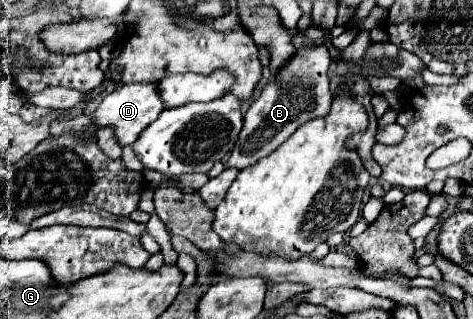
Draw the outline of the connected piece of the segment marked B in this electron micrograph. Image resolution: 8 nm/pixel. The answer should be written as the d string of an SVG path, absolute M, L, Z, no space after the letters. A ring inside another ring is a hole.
M324 45L298 49L294 59L290 59L280 69L278 75L270 77L270 83L266 85L262 95L250 105L244 117L244 127L240 131L240 137L234 145L234 151L226 167L246 169L258 163L260 159L268 157L274 149L278 149L302 123L328 115L332 103L330 79L328 79L330 63L332 57Z

